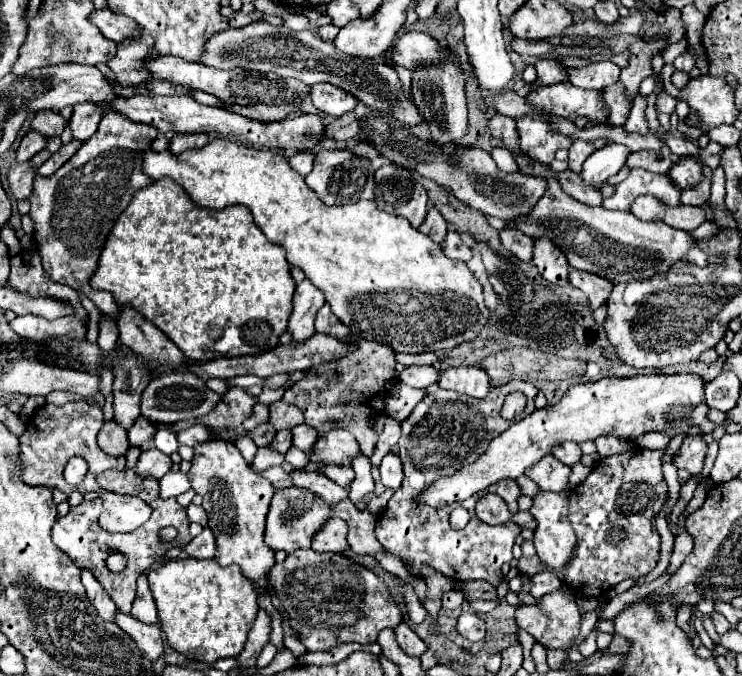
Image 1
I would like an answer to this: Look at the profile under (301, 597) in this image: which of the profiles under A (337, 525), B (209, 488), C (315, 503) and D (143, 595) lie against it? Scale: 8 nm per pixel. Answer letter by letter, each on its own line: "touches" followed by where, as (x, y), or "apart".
A: touches (326, 552)
B: touches (270, 575)
C: touches (299, 549)
D: apart

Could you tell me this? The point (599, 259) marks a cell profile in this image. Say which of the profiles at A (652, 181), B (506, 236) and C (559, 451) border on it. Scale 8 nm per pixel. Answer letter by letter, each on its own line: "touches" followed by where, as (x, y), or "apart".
A: touches (615, 209)
B: touches (521, 232)
C: apart

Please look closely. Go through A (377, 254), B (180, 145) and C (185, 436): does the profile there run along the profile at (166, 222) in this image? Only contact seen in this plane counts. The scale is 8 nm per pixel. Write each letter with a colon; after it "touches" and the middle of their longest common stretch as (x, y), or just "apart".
A: touches (223, 209)
B: apart
C: apart

